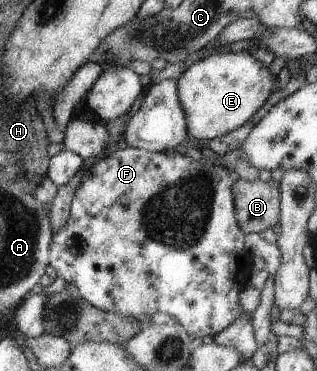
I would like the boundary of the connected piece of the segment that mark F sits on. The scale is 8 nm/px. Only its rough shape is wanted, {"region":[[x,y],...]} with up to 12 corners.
{"region":[[130,146],[84,175],[49,263],[192,340],[245,313],[239,175]]}

